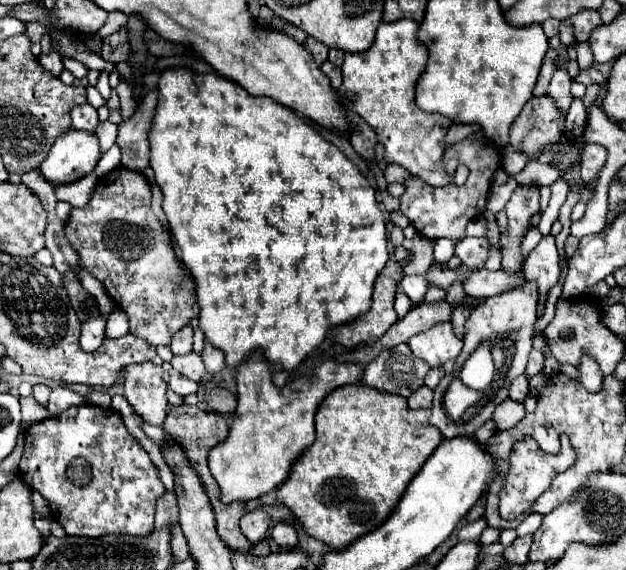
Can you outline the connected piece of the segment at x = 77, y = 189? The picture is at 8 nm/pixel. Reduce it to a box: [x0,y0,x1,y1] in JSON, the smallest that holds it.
[55,173,97,207]

